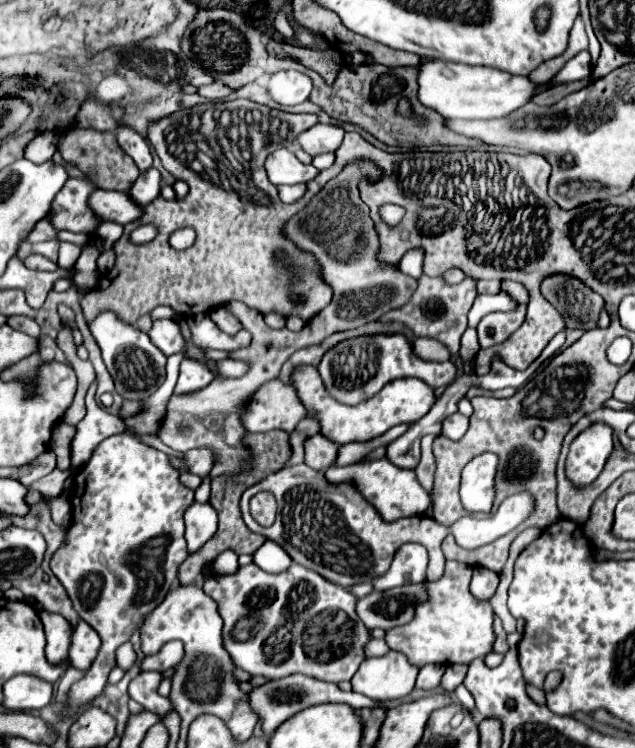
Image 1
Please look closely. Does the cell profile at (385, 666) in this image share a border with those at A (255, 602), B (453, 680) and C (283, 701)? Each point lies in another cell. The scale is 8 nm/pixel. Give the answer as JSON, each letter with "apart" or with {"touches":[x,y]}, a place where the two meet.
{"A":{"touches":[357,669]},"B":"apart","C":{"touches":[366,695]}}

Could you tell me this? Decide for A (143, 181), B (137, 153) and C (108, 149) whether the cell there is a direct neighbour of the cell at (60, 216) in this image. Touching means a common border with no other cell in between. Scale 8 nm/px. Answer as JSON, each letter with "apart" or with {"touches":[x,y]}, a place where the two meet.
{"A":"apart","B":"apart","C":{"touches":[91,181]}}

